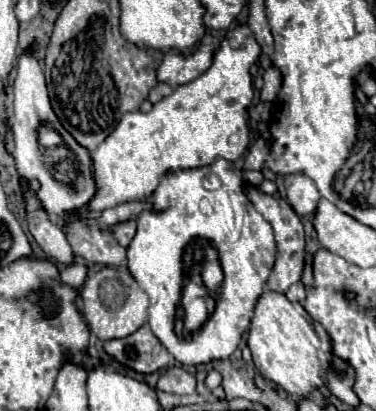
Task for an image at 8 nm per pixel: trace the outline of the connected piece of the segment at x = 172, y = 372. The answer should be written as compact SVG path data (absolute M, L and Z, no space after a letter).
M174 366L160 376L156 390L162 390L166 394L192 394L196 390L196 378L184 368Z

